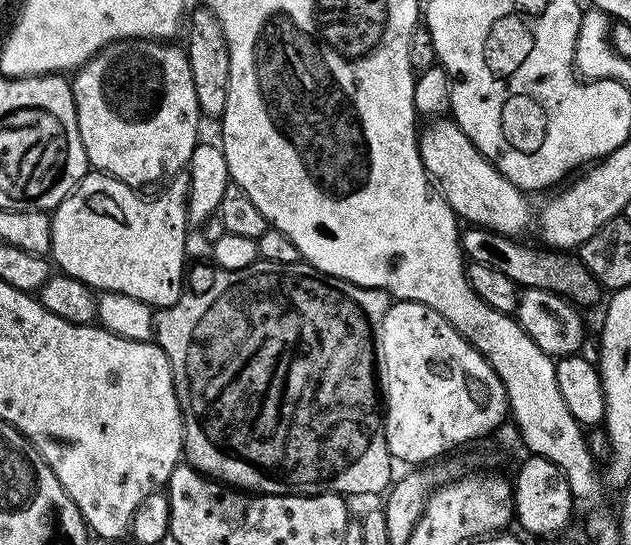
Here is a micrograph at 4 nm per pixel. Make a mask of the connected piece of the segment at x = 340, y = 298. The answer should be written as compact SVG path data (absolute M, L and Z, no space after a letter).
M258 259L252 266L244 266L244 270L224 270L214 267L213 263L198 264L189 269L184 276L184 287L180 298L172 302L172 306L157 309L154 313L154 335L159 348L164 350L164 354L170 363L172 378L174 379L174 393L178 399L178 405L182 411L182 442L184 445L184 460L190 467L201 472L203 476L209 476L212 480L217 480L235 490L245 490L250 494L261 494L264 496L315 496L325 492L336 492L340 496L353 498L353 496L370 496L373 492L385 493L392 483L390 476L390 464L392 457L386 445L386 425L384 423L384 408L380 403L380 384L376 379L376 330L382 325L382 319L389 310L392 297L389 292L383 292L381 288L361 288L359 284L348 282L344 278L328 276L321 272L319 268L299 262L296 264L277 264L267 260Z

